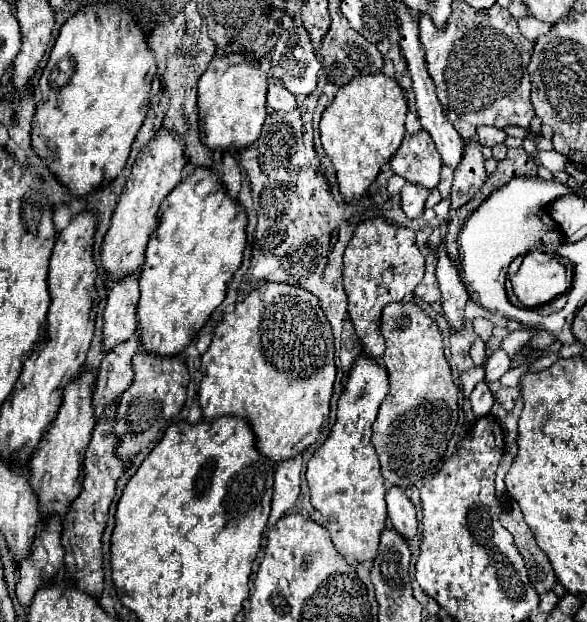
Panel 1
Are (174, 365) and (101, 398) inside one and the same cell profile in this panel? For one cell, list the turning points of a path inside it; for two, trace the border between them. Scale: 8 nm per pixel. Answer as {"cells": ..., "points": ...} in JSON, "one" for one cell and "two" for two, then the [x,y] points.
{"cells":"two","points":[[117,402],[123,395],[123,392],[133,383],[135,371],[132,361],[141,348]]}

